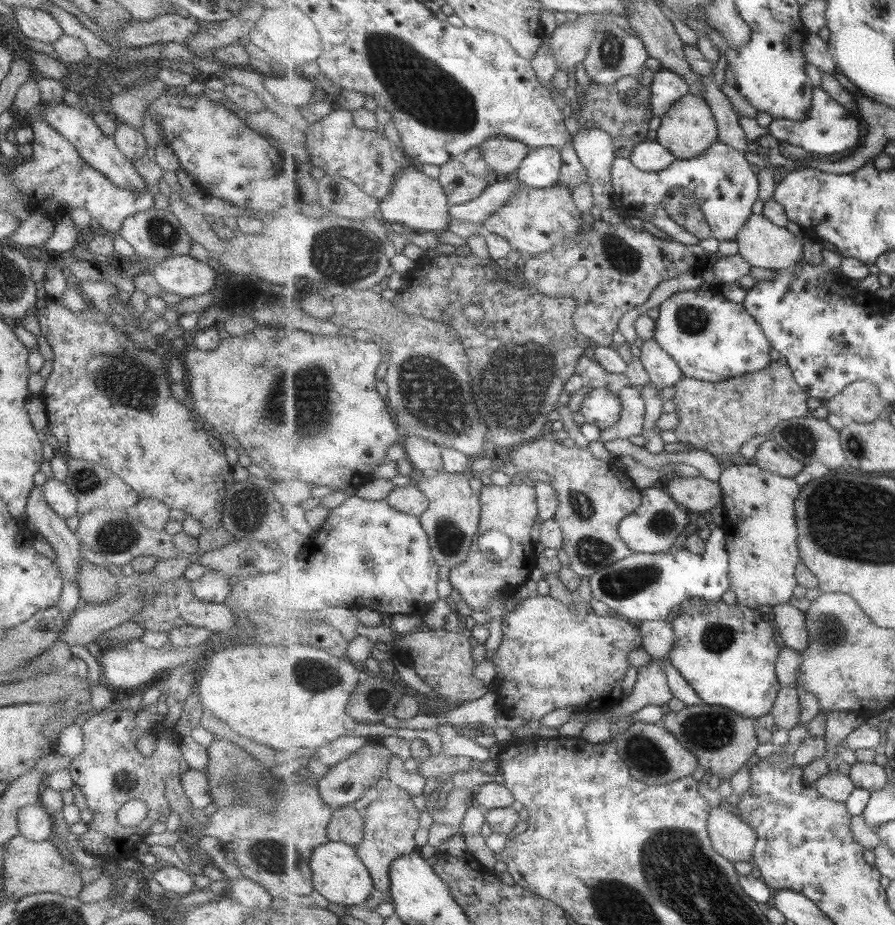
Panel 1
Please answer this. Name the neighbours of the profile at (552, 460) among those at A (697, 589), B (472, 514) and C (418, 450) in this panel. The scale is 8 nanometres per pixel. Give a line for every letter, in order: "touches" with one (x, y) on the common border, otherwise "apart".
A: touches (611, 564)
B: apart
C: apart

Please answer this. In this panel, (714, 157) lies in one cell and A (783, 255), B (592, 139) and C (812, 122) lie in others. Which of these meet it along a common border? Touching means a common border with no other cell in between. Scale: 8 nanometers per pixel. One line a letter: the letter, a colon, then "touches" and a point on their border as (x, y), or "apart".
A: touches (743, 226)
B: touches (612, 169)
C: apart

